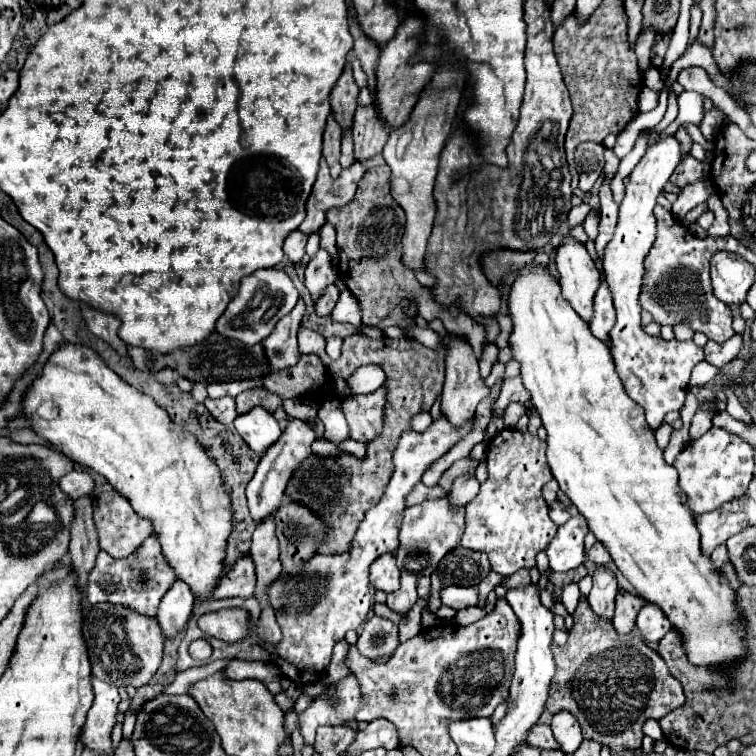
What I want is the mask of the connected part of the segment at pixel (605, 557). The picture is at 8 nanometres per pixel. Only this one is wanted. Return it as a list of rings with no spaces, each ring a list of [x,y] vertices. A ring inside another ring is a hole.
[[[596,542],[596,544],[588,550],[588,558],[590,558],[594,564],[598,564],[598,566],[604,566],[604,564],[608,564],[608,562],[612,560],[610,552],[604,548],[602,542]]]

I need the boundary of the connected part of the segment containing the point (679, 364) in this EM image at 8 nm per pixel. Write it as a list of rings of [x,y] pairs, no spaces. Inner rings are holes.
[[[662,136],[656,140],[656,144],[652,144],[646,150],[642,160],[636,164],[636,168],[630,174],[630,182],[626,184],[626,196],[620,204],[618,226],[614,238],[608,242],[604,252],[604,280],[608,282],[608,288],[614,298],[614,308],[618,314],[618,320],[610,330],[612,356],[620,380],[626,388],[626,394],[644,408],[646,422],[650,424],[652,430],[658,430],[658,426],[662,424],[664,416],[670,410],[682,408],[688,390],[690,372],[700,360],[704,360],[702,348],[698,348],[694,342],[678,342],[678,340],[666,342],[662,336],[650,336],[640,328],[640,320],[638,320],[638,310],[640,310],[638,294],[644,276],[642,262],[656,238],[656,218],[652,214],[652,208],[656,206],[656,198],[664,190],[674,168],[678,166],[680,156],[682,156],[682,144],[676,140],[676,136]]]

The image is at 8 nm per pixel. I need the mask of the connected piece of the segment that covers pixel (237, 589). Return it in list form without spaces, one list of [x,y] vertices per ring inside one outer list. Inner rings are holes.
[[[244,556],[244,560],[238,560],[236,566],[232,568],[232,572],[228,576],[224,576],[220,586],[214,590],[212,600],[236,598],[236,596],[238,598],[252,598],[254,584],[256,584],[256,576],[254,576],[252,558]]]

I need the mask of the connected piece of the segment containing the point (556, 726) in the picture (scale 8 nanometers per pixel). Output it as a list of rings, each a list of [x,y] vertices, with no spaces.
[[[558,712],[552,718],[550,724],[556,742],[560,744],[560,750],[564,754],[574,754],[578,750],[578,746],[582,744],[582,734],[580,734],[580,726],[576,722],[576,718],[570,712]]]

